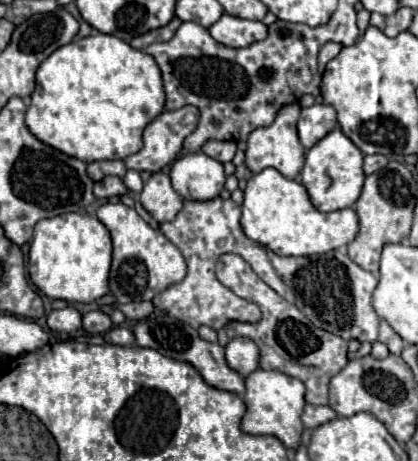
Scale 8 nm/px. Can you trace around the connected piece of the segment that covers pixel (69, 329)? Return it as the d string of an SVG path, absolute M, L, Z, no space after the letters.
M71 306L63 310L51 310L51 314L47 316L47 326L49 330L59 334L73 334L81 328L81 314Z

